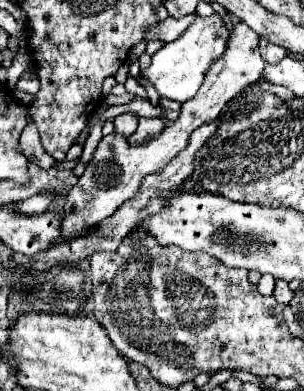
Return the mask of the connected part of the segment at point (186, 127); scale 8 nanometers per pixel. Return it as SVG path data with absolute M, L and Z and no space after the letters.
M236 24L234 32L228 40L226 52L206 72L206 78L204 78L198 94L180 106L178 120L172 126L166 126L158 138L146 142L148 146L128 146L126 138L118 136L118 134L104 136L100 140L98 148L94 150L92 160L86 166L84 174L78 178L78 184L68 192L68 196L64 200L62 236L76 238L78 234L96 226L104 218L112 216L126 200L136 196L136 192L142 186L142 180L148 174L162 170L180 150L186 148L190 134L198 126L216 120L228 100L232 100L244 86L260 80L264 60L258 52L258 40L260 40L260 36L254 30L250 30L246 24Z

